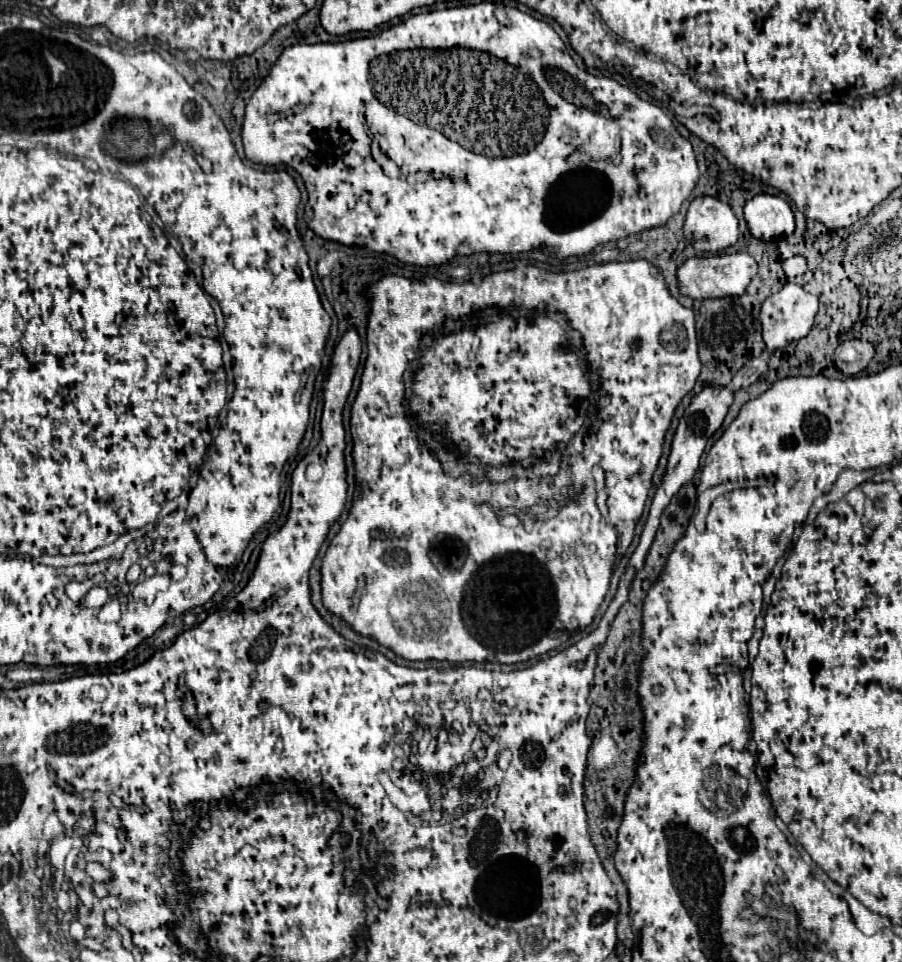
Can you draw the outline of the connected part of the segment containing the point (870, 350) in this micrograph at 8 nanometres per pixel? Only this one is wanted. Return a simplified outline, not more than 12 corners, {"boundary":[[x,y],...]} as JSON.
{"boundary":[[855,338],[836,348],[834,362],[854,376],[874,356],[870,342]]}

